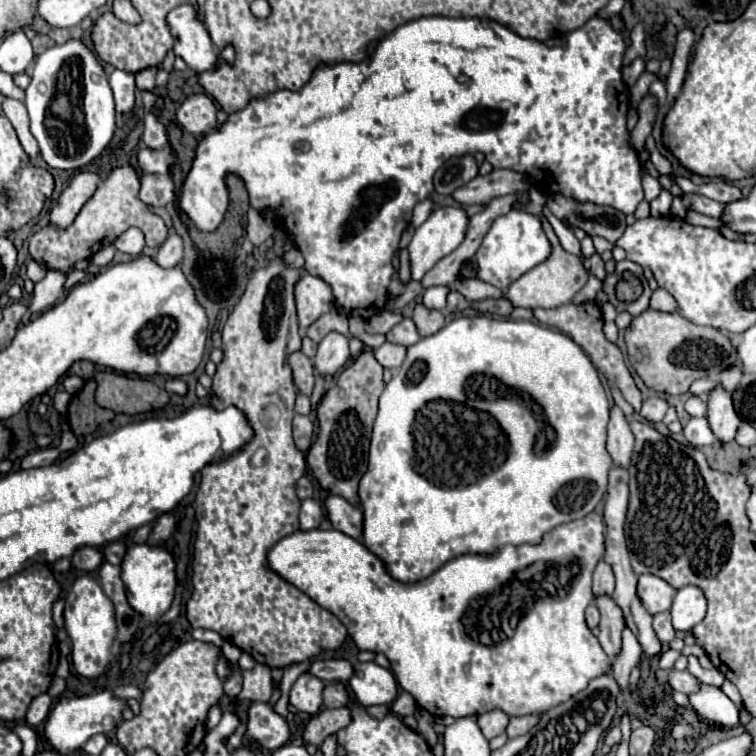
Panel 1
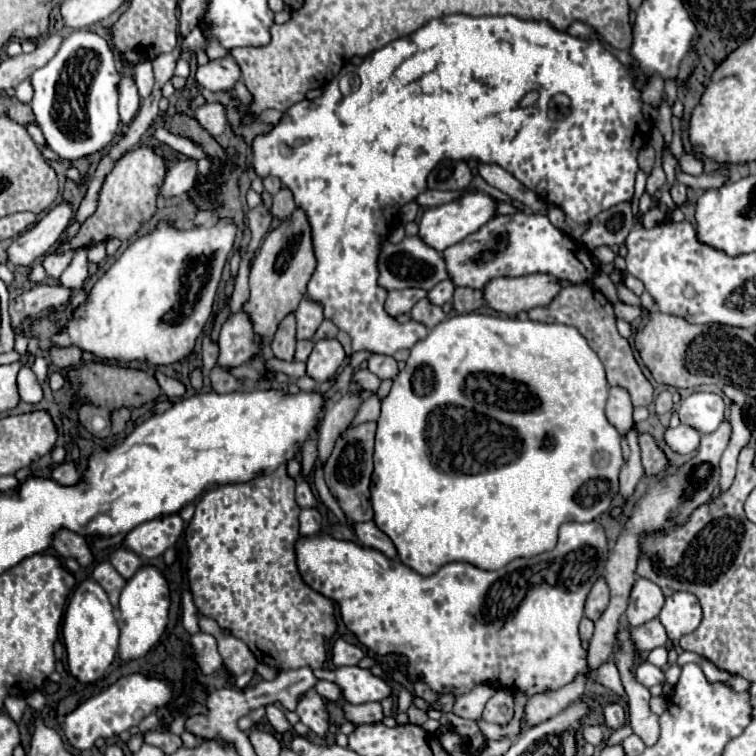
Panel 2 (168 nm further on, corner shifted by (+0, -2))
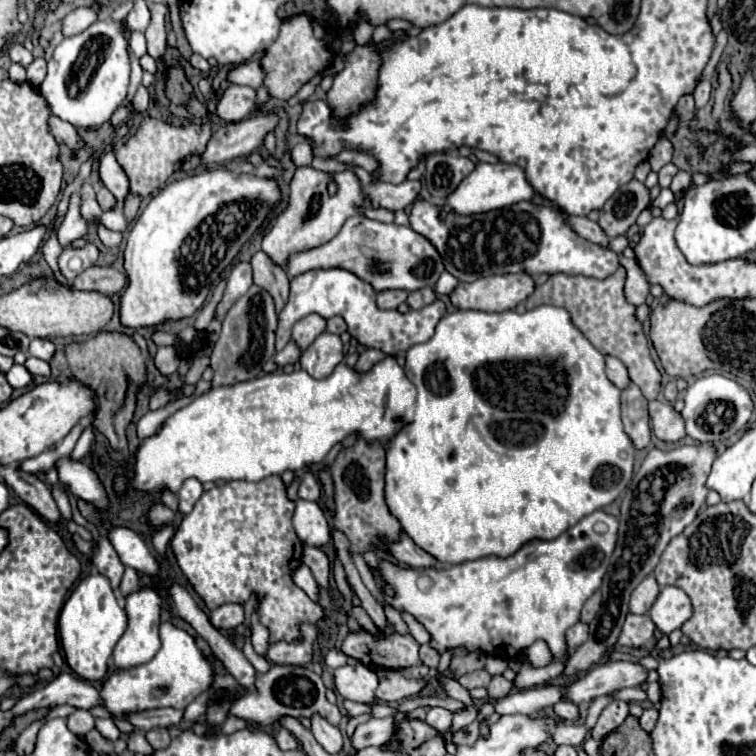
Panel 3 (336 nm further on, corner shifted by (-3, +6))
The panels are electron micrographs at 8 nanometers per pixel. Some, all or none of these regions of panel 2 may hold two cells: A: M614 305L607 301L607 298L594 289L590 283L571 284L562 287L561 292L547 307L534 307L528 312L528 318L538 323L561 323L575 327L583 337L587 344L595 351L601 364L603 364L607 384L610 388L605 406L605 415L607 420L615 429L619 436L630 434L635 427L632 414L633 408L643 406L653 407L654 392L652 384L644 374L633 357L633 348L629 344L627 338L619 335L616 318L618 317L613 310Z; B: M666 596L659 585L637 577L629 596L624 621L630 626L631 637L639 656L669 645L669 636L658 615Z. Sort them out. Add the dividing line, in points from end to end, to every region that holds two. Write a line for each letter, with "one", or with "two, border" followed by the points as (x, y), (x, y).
A: two, border (610, 388), (612, 386), (620, 386), (627, 392), (630, 402), (634, 406)
B: two, border (657, 618), (651, 618), (637, 626), (630, 627)

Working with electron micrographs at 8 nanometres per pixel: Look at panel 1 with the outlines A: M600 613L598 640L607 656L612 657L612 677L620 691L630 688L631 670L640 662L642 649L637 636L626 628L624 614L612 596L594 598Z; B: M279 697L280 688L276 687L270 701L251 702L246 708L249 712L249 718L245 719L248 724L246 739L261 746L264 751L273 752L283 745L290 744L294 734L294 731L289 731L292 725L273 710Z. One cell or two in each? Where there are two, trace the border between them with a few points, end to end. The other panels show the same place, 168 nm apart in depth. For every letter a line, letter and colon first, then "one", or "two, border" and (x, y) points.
A: two, border (626, 628), (621, 634), (620, 651), (612, 659)
B: one

